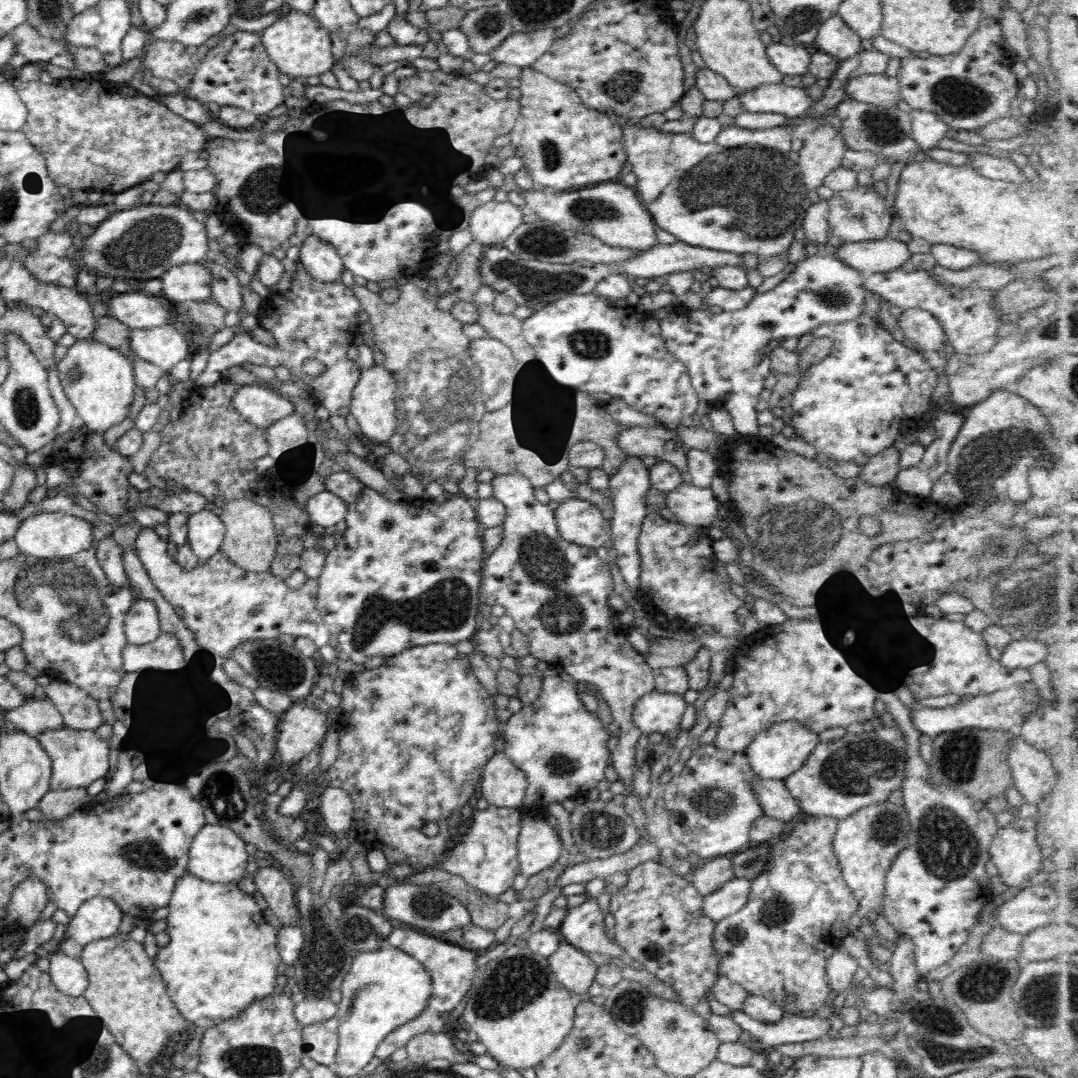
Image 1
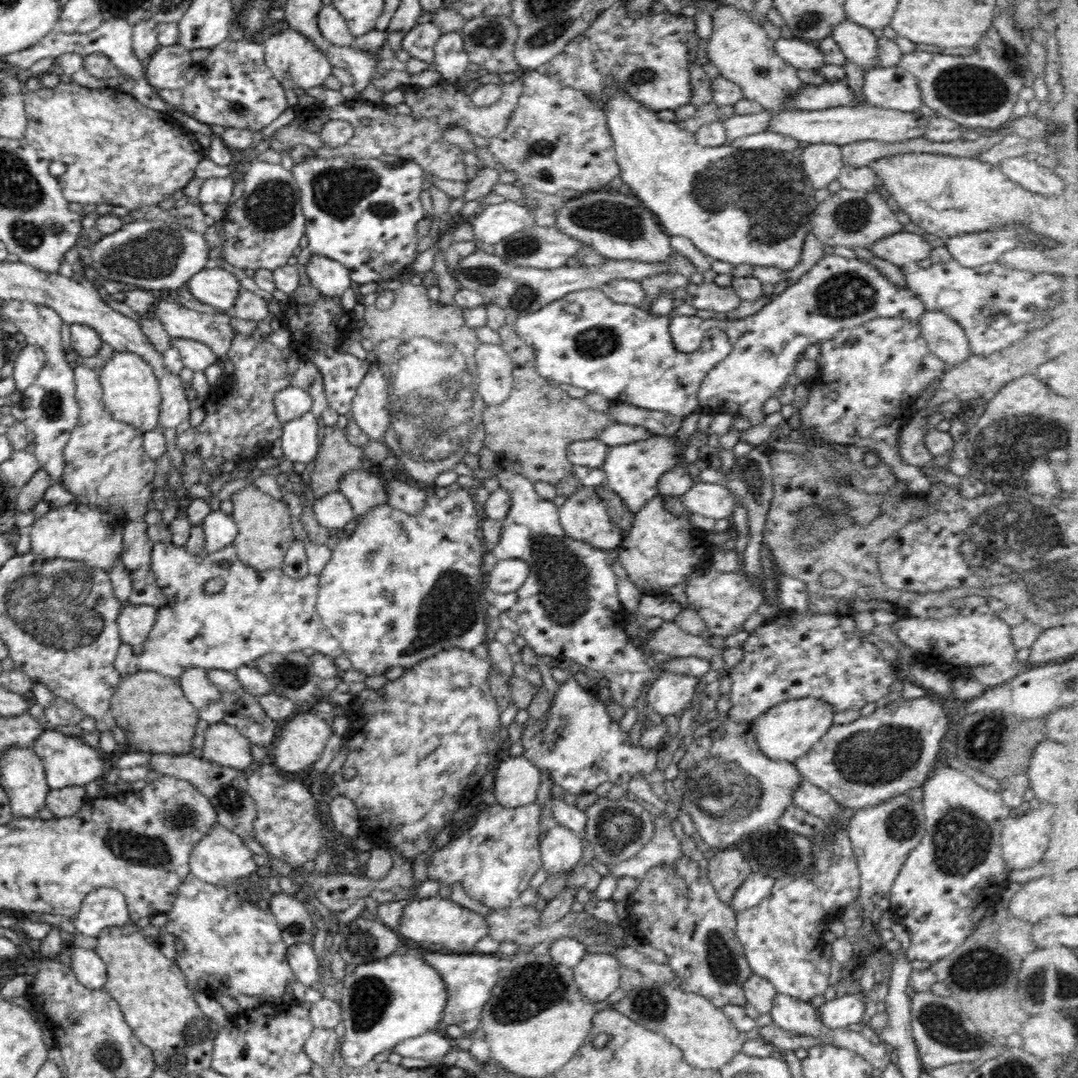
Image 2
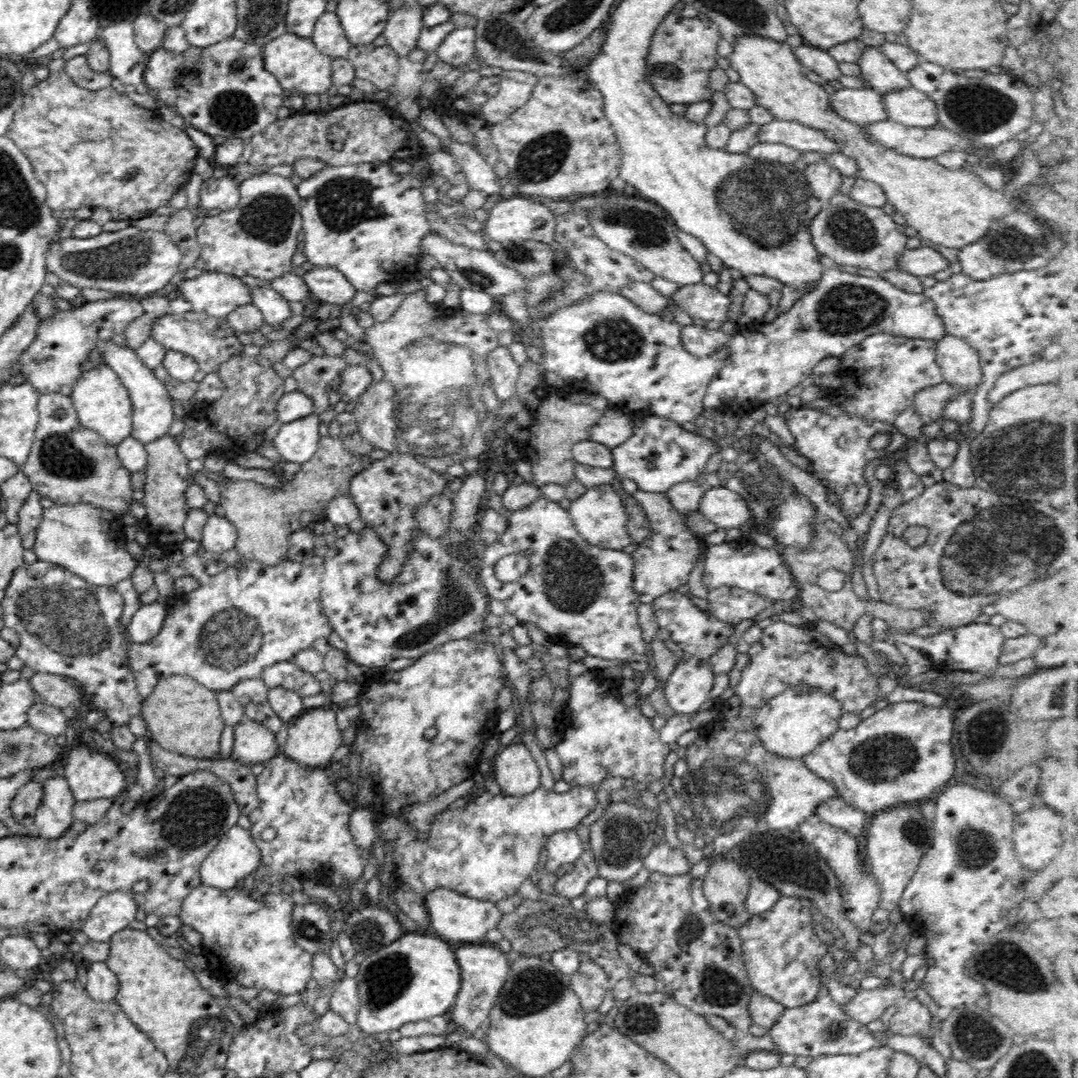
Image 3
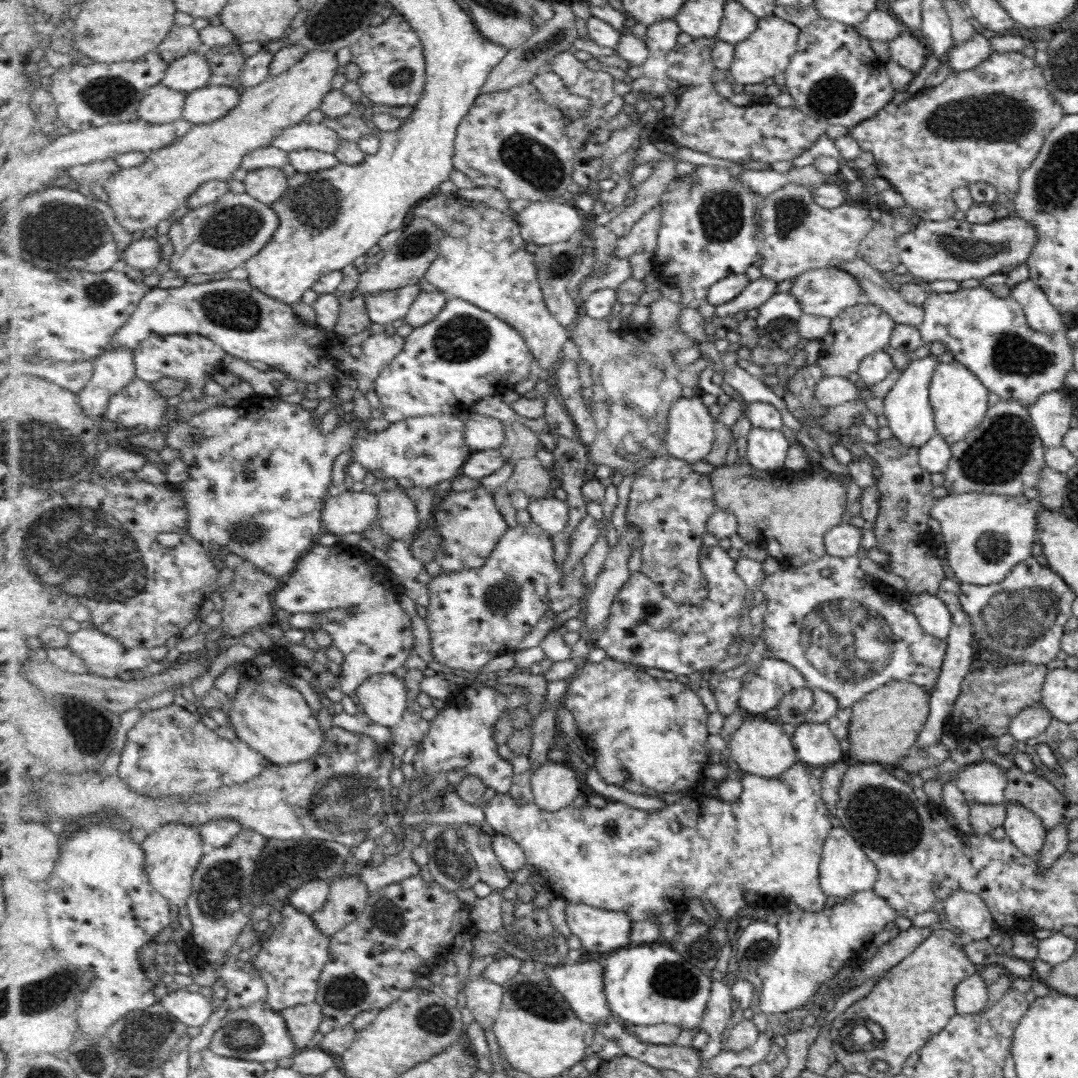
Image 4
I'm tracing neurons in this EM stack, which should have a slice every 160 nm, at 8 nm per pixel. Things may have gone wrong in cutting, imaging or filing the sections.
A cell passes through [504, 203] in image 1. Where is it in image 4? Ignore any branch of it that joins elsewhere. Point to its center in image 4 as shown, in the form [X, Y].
[542, 223]

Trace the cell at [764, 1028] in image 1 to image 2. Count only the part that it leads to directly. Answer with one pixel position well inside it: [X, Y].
[842, 1011]

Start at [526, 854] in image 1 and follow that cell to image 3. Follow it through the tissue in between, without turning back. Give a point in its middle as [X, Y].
[562, 848]

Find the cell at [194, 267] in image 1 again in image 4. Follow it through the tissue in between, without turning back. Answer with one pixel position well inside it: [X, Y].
[825, 292]

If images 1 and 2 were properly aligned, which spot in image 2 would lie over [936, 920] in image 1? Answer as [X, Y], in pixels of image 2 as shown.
[931, 910]

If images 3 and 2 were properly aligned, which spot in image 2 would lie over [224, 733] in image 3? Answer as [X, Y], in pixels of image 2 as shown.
[211, 736]

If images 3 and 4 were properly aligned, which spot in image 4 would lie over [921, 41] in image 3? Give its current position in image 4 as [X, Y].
[167, 30]

